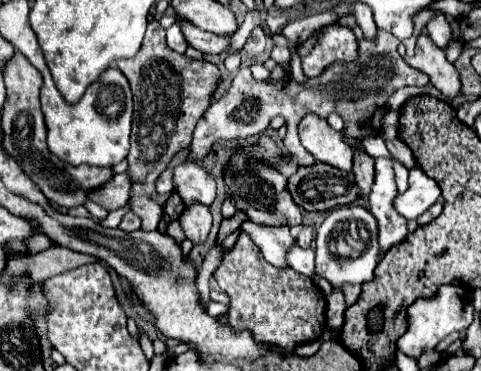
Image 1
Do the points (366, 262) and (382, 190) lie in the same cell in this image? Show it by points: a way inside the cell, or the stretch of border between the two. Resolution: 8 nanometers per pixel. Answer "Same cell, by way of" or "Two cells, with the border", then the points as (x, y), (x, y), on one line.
Two cells, with the border (367, 206), (373, 212), (373, 215), (376, 217), (376, 220), (378, 221), (379, 243), (382, 254)

